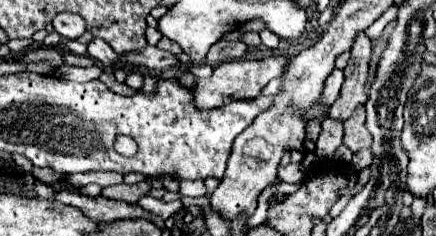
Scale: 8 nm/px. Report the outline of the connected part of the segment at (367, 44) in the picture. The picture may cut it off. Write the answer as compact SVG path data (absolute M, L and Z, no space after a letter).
M361 32L361 34L357 34L357 38L353 42L349 64L343 70L345 82L343 82L343 88L341 88L341 96L337 98L337 102L329 110L331 118L345 120L353 114L353 110L357 106L367 102L365 82L367 82L369 56L371 56L371 40Z

